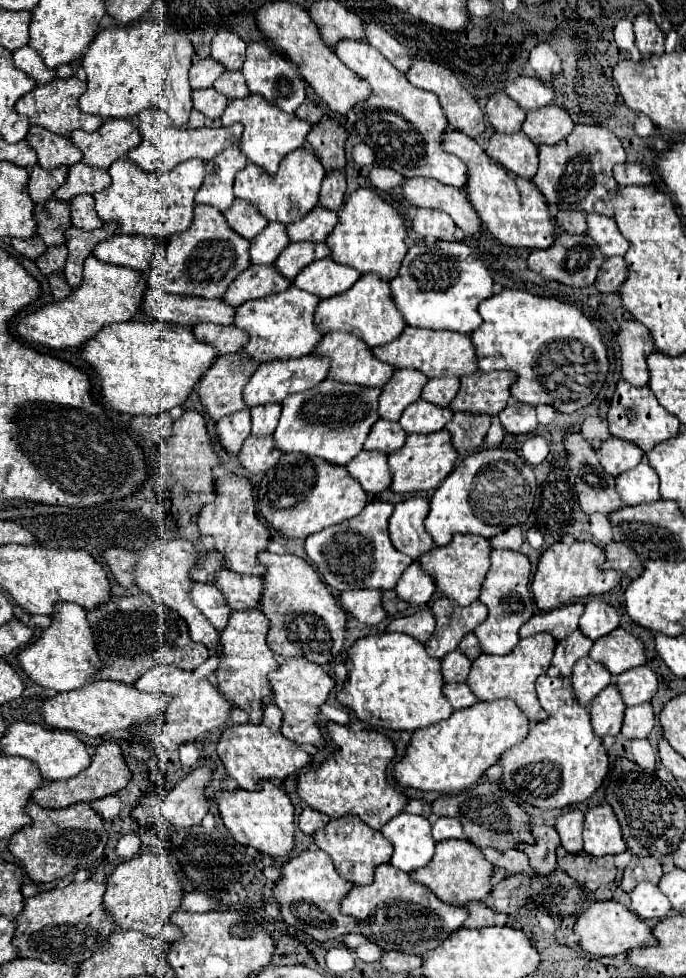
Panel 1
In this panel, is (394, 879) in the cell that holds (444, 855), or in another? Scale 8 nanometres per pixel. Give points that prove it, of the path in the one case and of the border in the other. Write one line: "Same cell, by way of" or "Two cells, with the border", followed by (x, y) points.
Two cells, with the border (409, 874), (413, 881), (426, 885), (437, 896), (437, 899), (443, 901), (443, 903), (461, 907), (466, 906)

